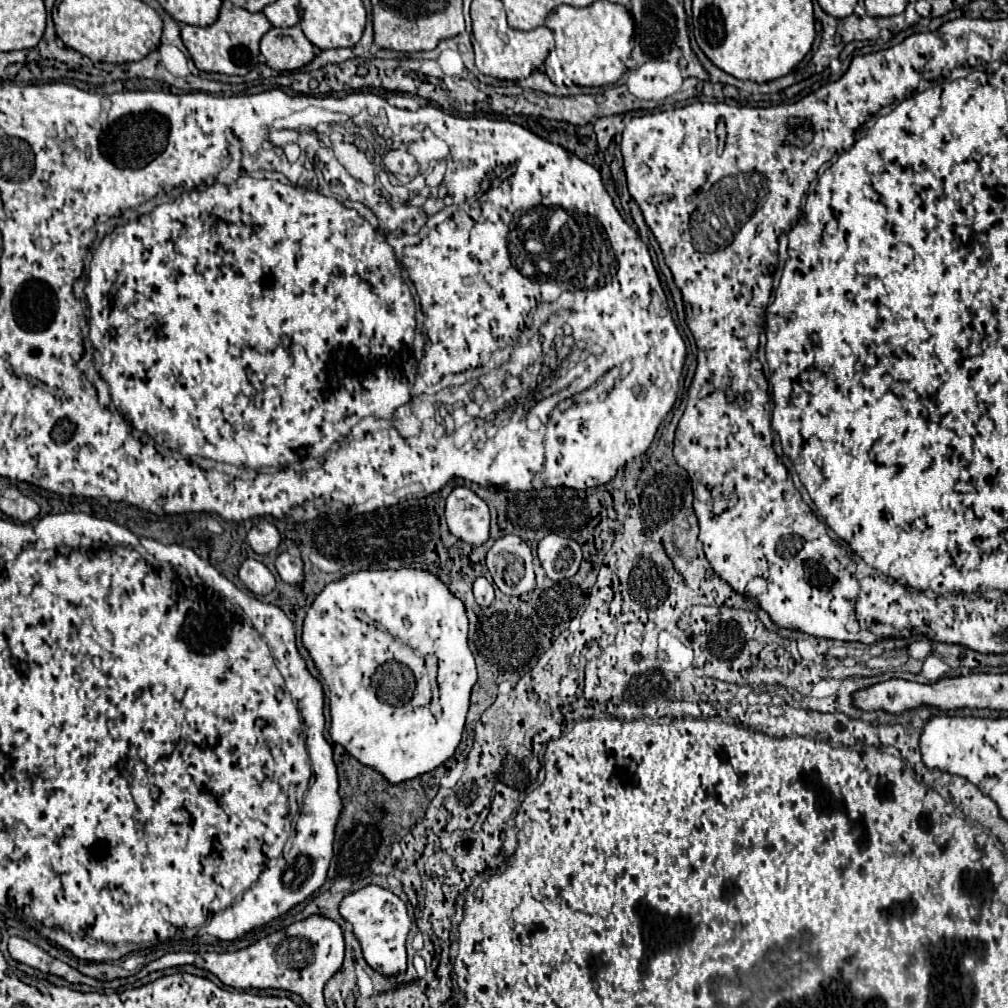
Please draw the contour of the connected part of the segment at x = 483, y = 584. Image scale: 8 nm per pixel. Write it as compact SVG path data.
M477 578L475 582L473 582L473 596L475 596L475 602L481 606L481 608L485 608L485 606L489 606L491 602L493 602L493 598L495 598L495 590L493 590L493 584L487 580L487 578Z

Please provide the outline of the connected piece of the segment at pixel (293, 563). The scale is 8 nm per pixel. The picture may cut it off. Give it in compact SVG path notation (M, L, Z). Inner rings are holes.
M289 552L279 554L279 558L277 558L275 566L277 566L279 576L281 576L287 584L291 584L291 586L301 584L301 582L303 582L303 578L305 578L305 576L303 576L303 560L301 560L301 558L291 556Z

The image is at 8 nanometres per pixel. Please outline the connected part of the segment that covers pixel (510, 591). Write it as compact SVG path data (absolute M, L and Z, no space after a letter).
M519 536L495 540L487 552L487 570L495 586L507 596L523 596L535 588L531 548Z

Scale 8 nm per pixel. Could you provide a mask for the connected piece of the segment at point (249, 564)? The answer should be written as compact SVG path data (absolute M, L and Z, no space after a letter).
M245 560L243 566L239 568L239 580L245 584L247 590L251 590L257 596L265 596L273 592L275 588L275 578L269 572L269 568L257 560Z

